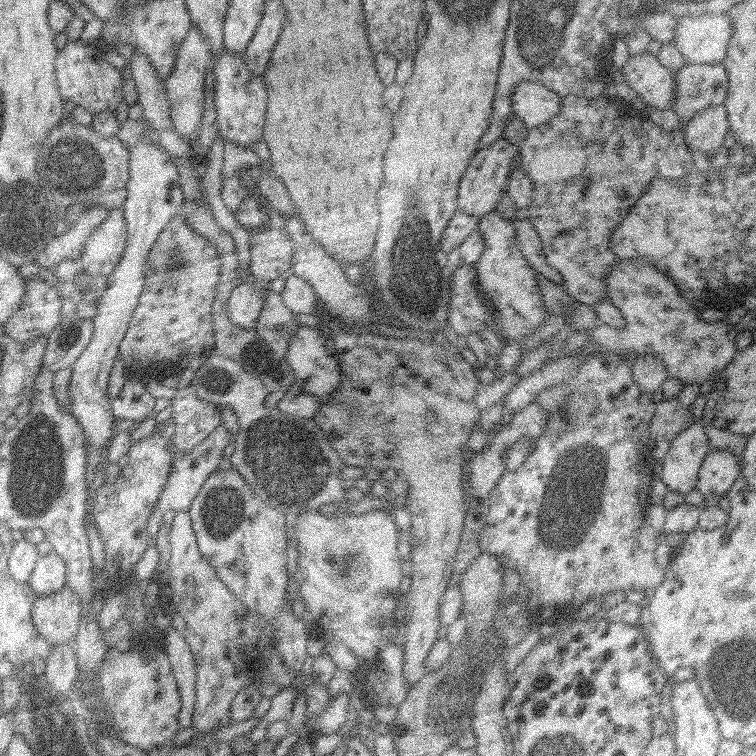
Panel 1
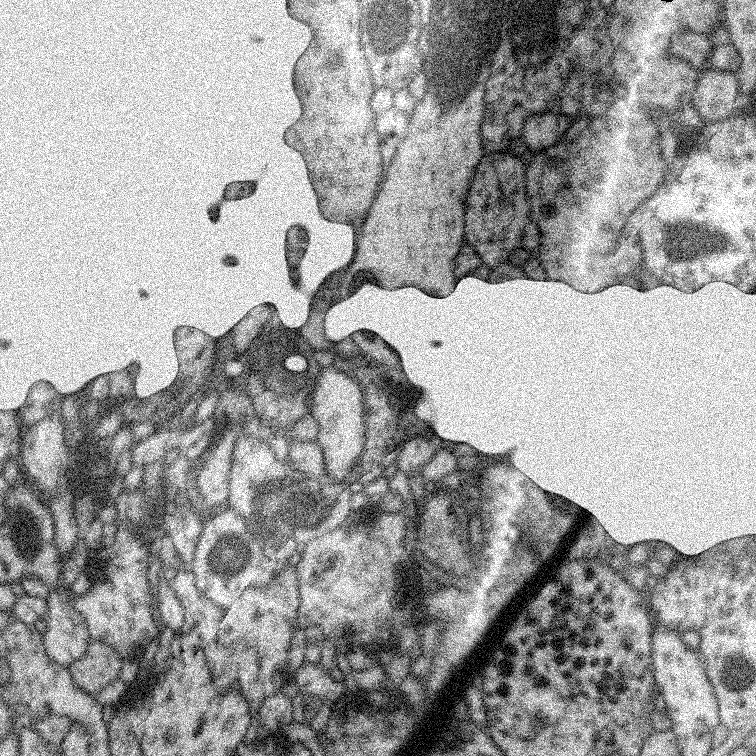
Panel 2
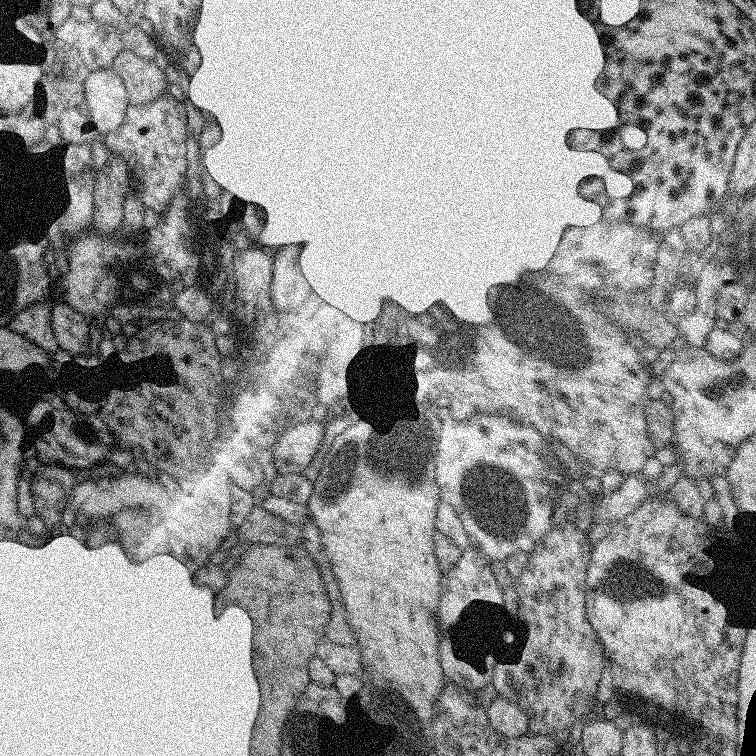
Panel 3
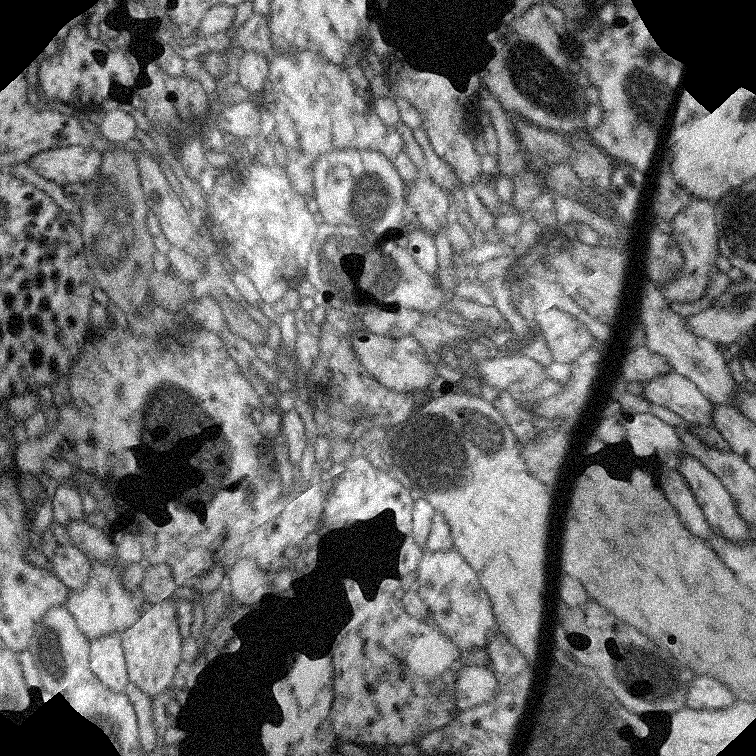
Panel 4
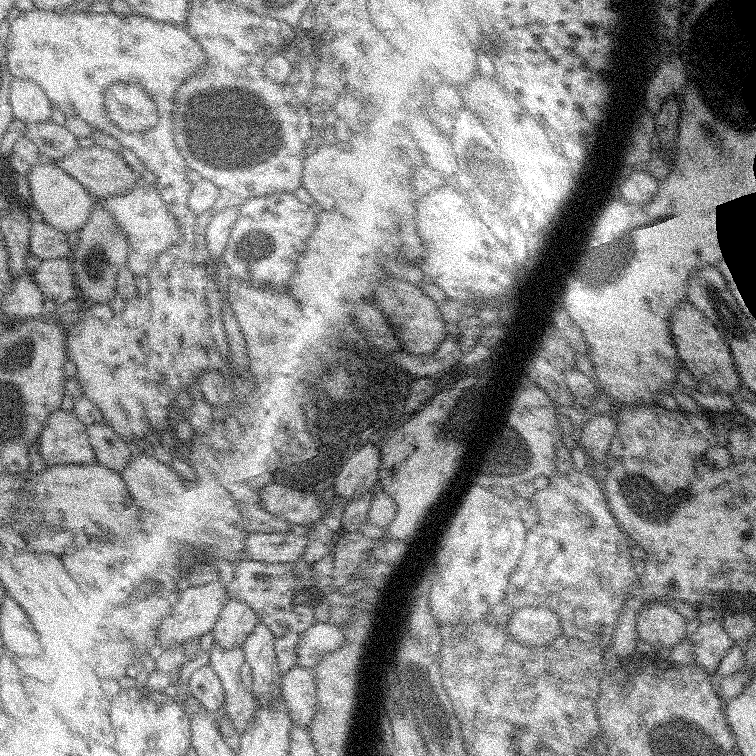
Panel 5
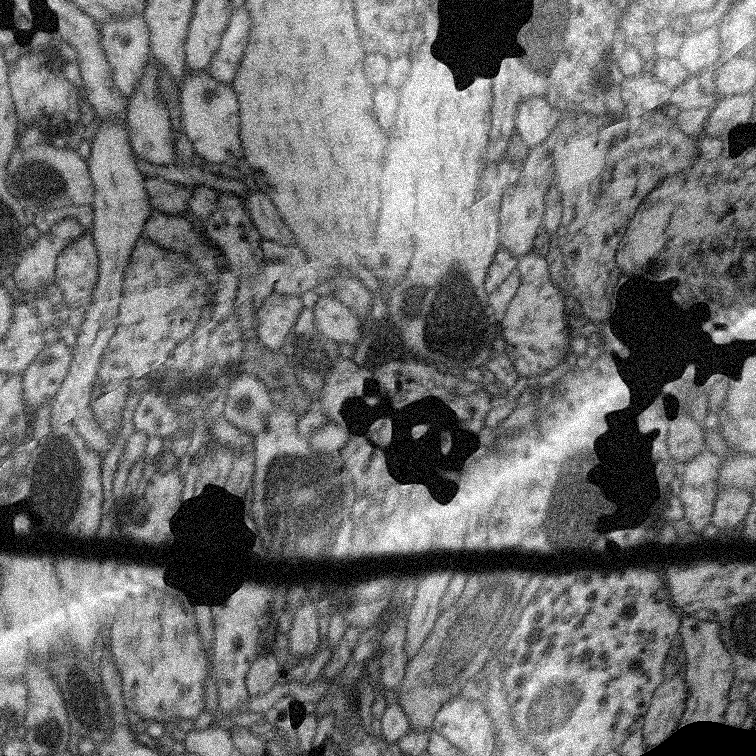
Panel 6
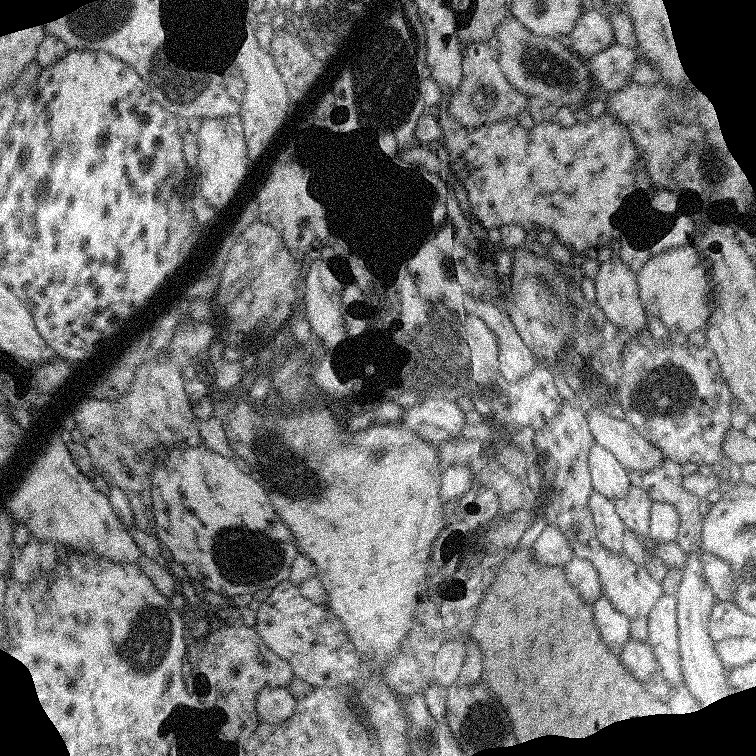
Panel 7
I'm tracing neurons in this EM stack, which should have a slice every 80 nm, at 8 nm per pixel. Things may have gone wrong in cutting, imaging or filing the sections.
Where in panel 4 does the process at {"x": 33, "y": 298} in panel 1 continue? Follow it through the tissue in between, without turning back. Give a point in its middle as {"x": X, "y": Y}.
{"x": 666, "y": 198}

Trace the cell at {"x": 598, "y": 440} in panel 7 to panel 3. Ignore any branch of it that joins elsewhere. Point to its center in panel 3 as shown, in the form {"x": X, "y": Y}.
{"x": 137, "y": 490}

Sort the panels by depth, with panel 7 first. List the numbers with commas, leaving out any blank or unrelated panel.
7, 5, 3, 2, 4, 6, 1

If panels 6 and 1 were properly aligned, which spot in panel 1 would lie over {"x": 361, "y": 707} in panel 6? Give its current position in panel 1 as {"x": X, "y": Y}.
{"x": 356, "y": 736}

